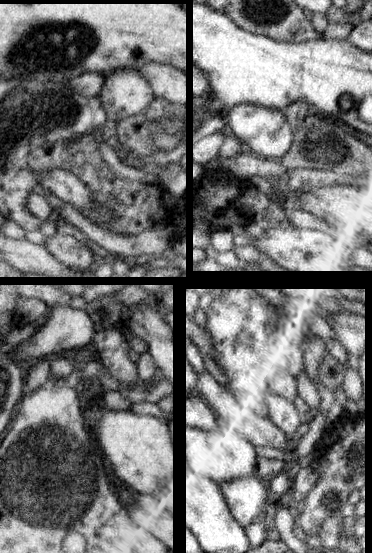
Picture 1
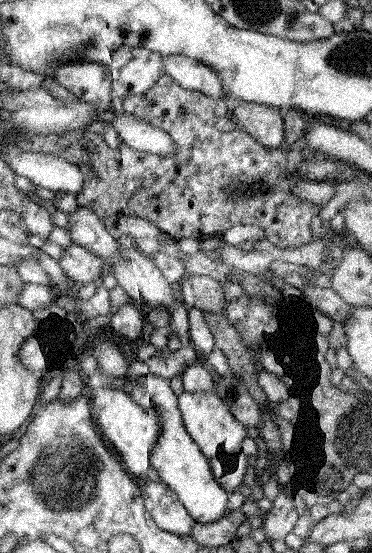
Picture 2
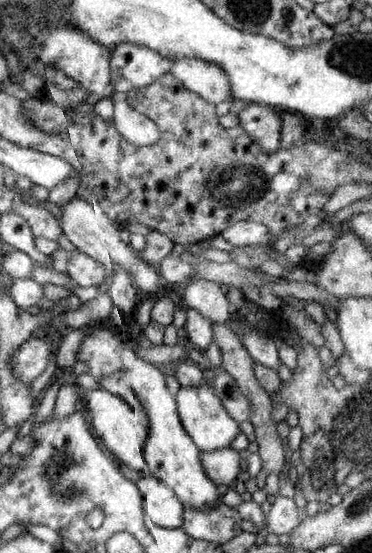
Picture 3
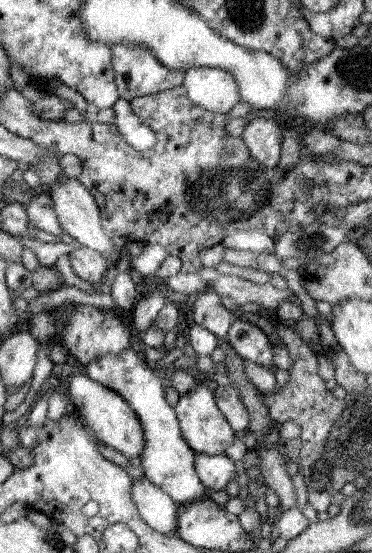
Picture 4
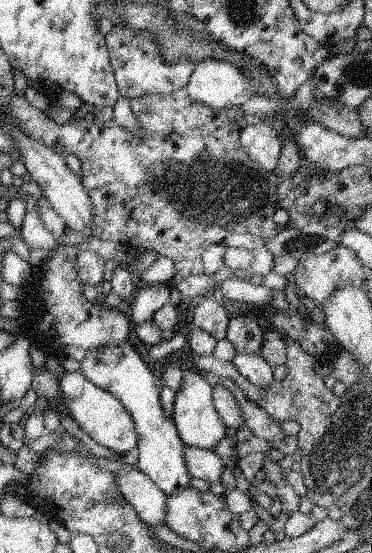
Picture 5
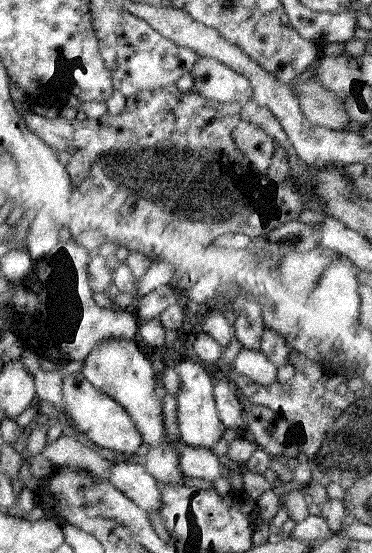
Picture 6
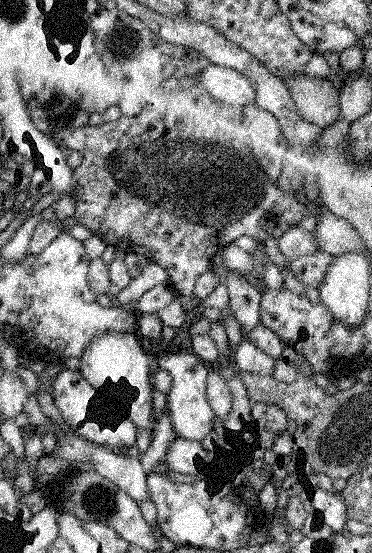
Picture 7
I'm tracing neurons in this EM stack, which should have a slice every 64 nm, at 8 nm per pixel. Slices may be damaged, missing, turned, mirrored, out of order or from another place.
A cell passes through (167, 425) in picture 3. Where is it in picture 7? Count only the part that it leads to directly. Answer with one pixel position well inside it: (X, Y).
(114, 363)

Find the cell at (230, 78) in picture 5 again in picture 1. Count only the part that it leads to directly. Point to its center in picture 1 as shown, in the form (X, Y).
(175, 86)

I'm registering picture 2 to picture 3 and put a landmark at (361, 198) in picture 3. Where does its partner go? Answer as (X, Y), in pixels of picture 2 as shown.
(363, 199)

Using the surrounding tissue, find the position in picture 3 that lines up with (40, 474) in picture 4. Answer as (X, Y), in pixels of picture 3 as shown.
(43, 484)

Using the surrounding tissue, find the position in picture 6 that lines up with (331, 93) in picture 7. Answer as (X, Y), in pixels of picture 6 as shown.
(330, 92)

